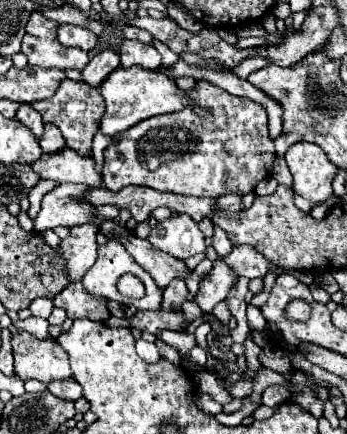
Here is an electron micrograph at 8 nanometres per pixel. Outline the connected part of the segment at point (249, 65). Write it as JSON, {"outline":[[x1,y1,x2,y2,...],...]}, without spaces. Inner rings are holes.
{"outline":[[250,58,250,60,243,60,238,67,233,69,233,72,238,78,246,79,252,72,263,68,266,64,268,62,262,58]]}

